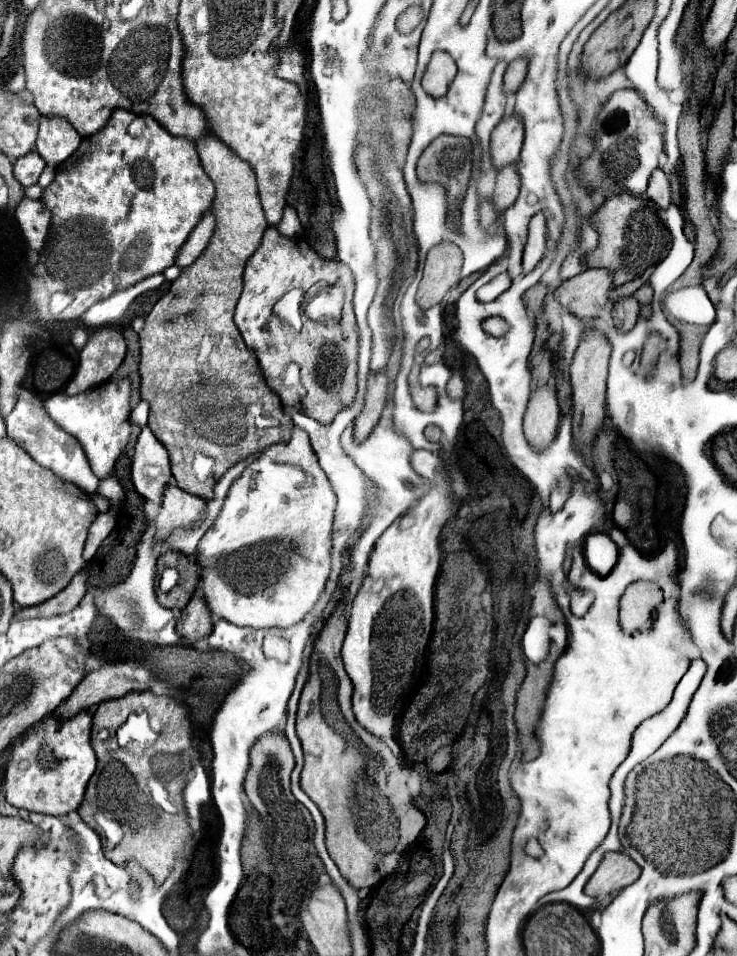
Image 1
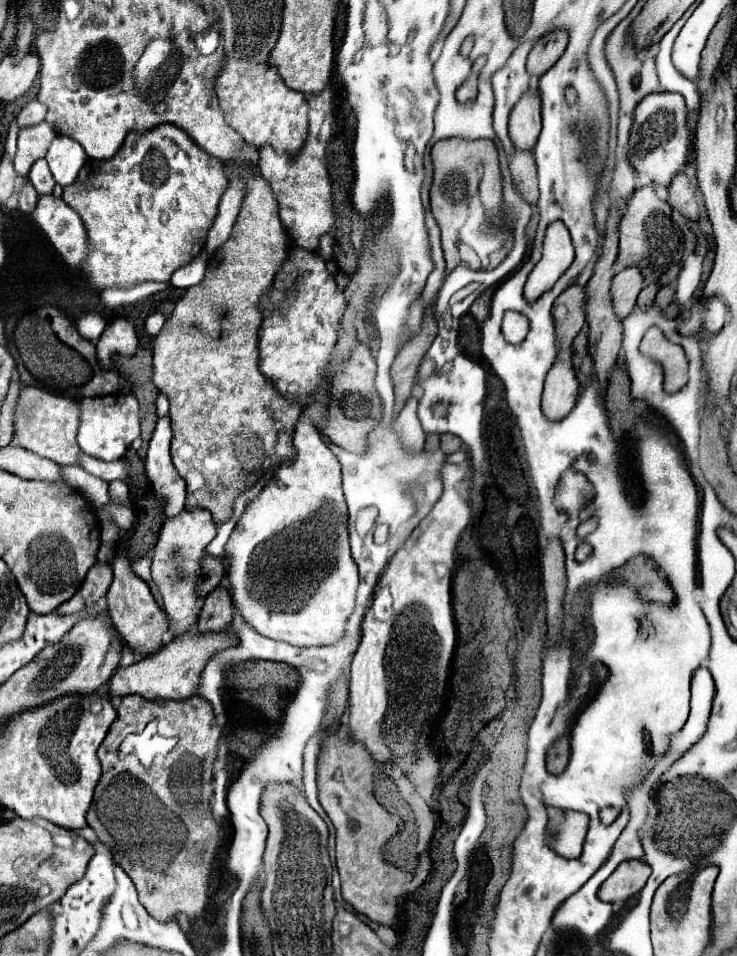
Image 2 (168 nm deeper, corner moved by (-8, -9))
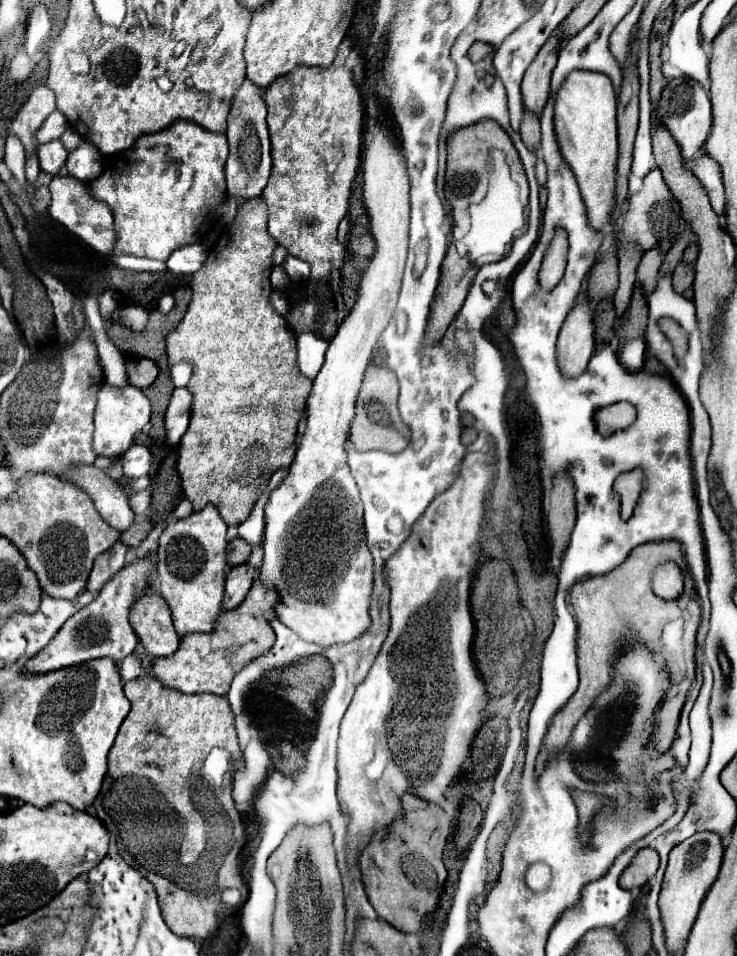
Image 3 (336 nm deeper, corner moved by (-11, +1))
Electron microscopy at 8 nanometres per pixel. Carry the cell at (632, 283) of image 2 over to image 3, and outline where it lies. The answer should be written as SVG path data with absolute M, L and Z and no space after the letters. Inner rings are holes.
M654 247L650 251L644 251L638 267L636 267L636 283L638 287L644 291L644 295L648 297L658 281L658 269L662 265L662 255L660 251Z

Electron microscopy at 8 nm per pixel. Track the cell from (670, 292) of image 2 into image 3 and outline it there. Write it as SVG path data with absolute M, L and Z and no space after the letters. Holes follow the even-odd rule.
M680 263L672 273L672 287L676 293L684 293L694 281L694 265Z

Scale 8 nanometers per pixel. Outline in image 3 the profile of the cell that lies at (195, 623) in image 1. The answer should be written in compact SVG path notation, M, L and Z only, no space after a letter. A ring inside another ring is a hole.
M238 565L228 571L226 591L224 591L224 599L222 599L224 611L236 609L244 601L250 585L254 581L254 575L256 575L256 569L252 569L250 565Z

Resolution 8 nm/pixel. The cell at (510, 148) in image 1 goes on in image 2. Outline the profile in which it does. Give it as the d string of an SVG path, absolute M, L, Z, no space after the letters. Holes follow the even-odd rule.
M527 91L509 115L509 135L517 149L533 149L541 131L541 101L537 91Z

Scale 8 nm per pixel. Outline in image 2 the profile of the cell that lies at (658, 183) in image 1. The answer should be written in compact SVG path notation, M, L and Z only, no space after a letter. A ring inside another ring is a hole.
M677 173L675 181L671 181L669 185L669 199L667 199L673 211L681 213L691 221L697 221L701 217L695 191L697 191L697 179L689 177L687 173Z

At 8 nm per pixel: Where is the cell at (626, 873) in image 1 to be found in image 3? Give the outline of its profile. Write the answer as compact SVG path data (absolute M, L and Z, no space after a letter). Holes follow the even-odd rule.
M640 849L632 859L632 863L620 875L618 885L622 889L642 887L648 879L656 875L656 869L658 869L658 853L654 849Z

